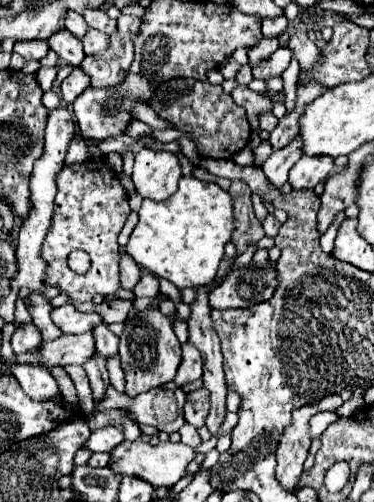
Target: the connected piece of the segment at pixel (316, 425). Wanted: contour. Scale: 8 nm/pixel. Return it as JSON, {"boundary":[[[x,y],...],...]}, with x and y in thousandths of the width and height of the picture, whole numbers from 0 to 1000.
{"boundary":[[[858,821],[858,825],[842,825],[842,829],[832,833],[832,841],[826,841],[832,876],[853,873],[853,869],[858,869],[858,861],[864,861],[885,841],[896,841],[901,833],[906,833],[906,829],[901,829],[896,821]]]}

